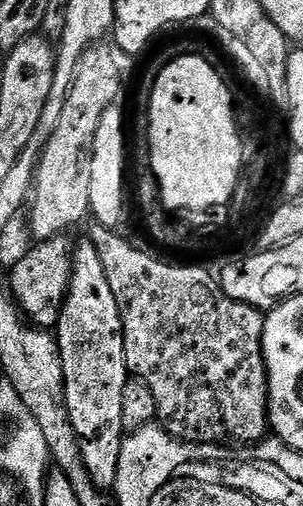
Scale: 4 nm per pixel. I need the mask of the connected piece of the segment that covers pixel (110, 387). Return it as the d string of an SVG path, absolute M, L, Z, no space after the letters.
M82 240L82 243L74 246L74 271L70 277L66 302L62 306L56 323L56 337L60 348L60 360L64 368L68 416L72 420L72 428L76 428L80 456L84 456L84 468L88 468L88 472L99 486L113 487L120 464L120 448L124 437L122 429L124 384L127 378L131 377L131 372L124 352L120 308L116 304L116 296L112 296L108 276L104 276L104 264L100 264L100 252L96 252L96 248L88 240Z

